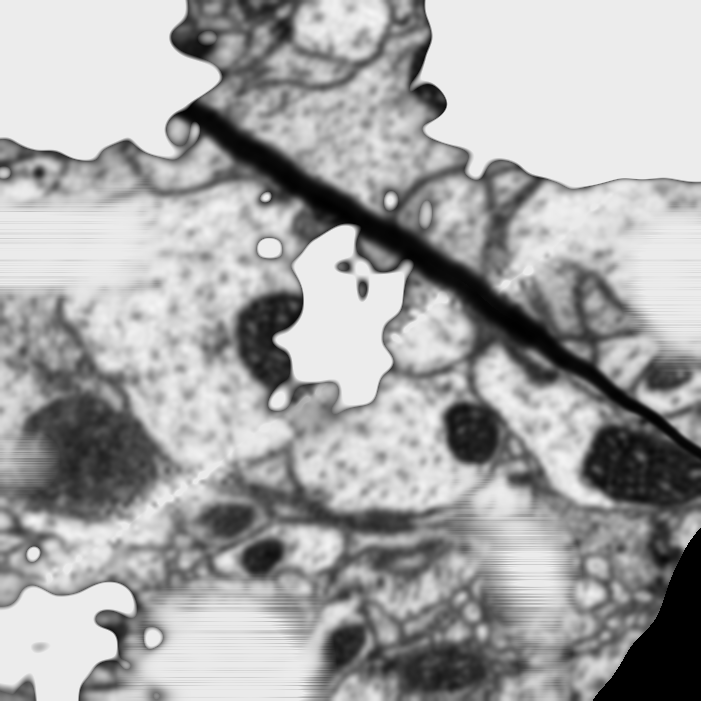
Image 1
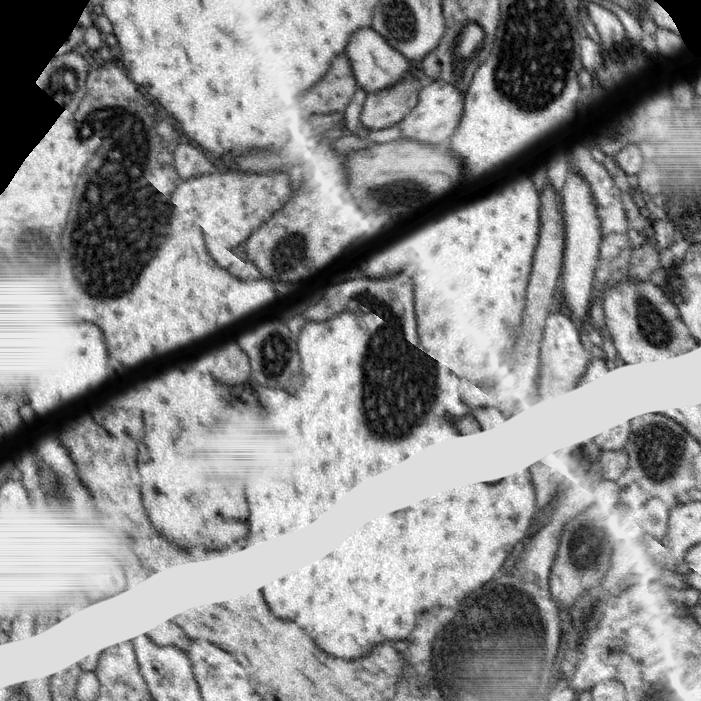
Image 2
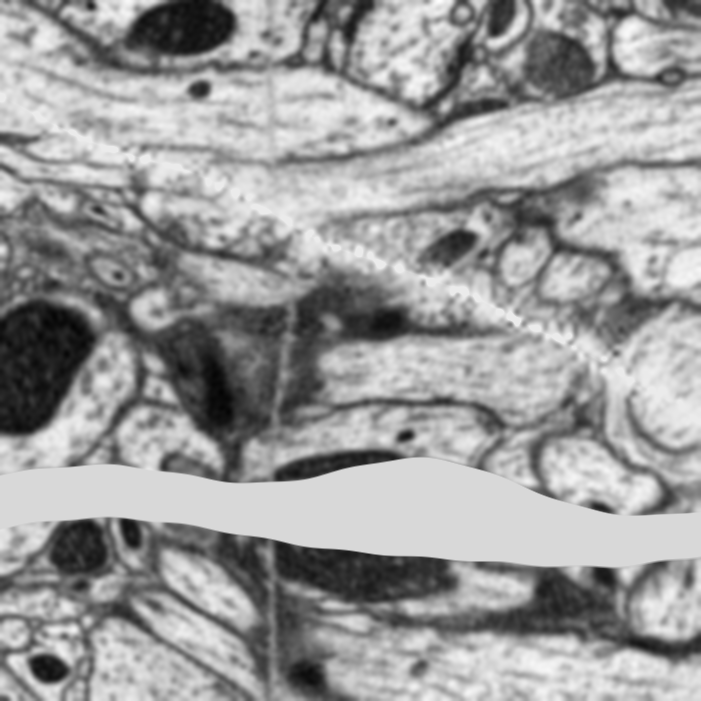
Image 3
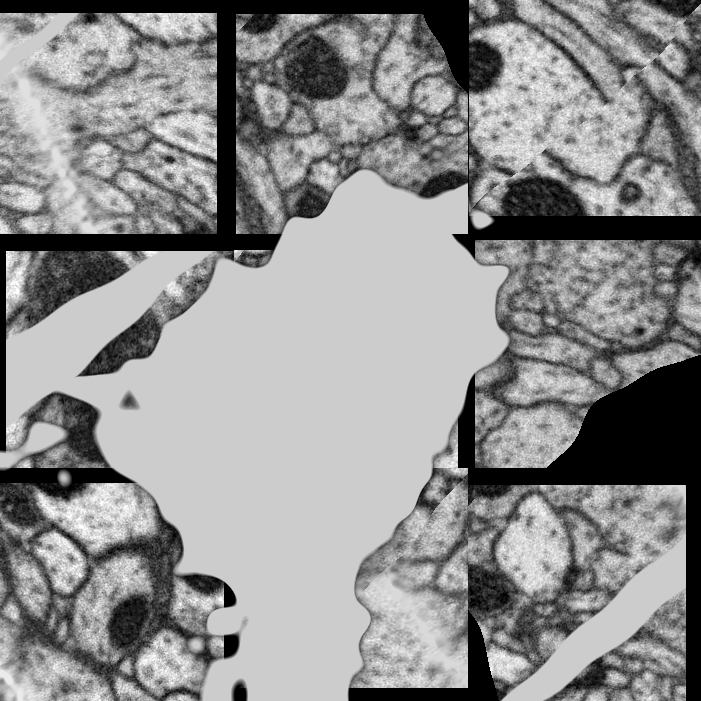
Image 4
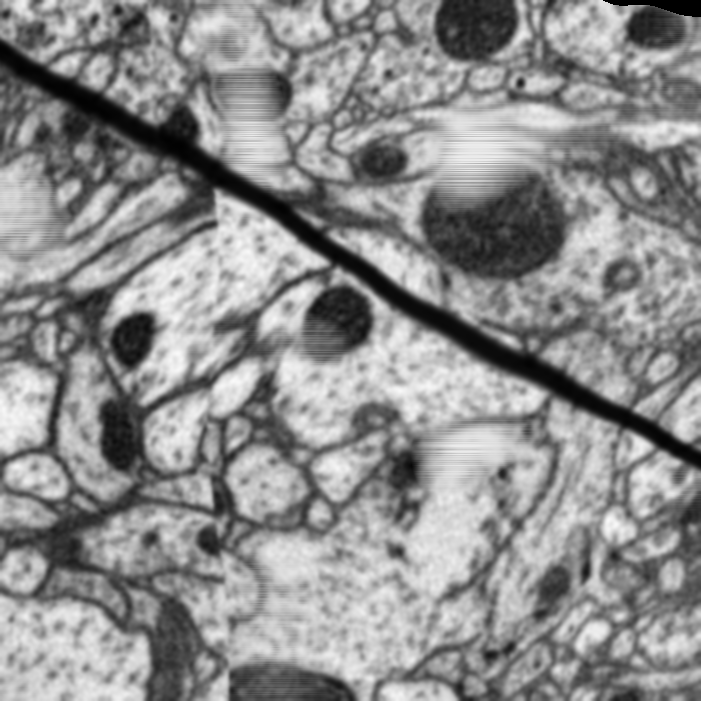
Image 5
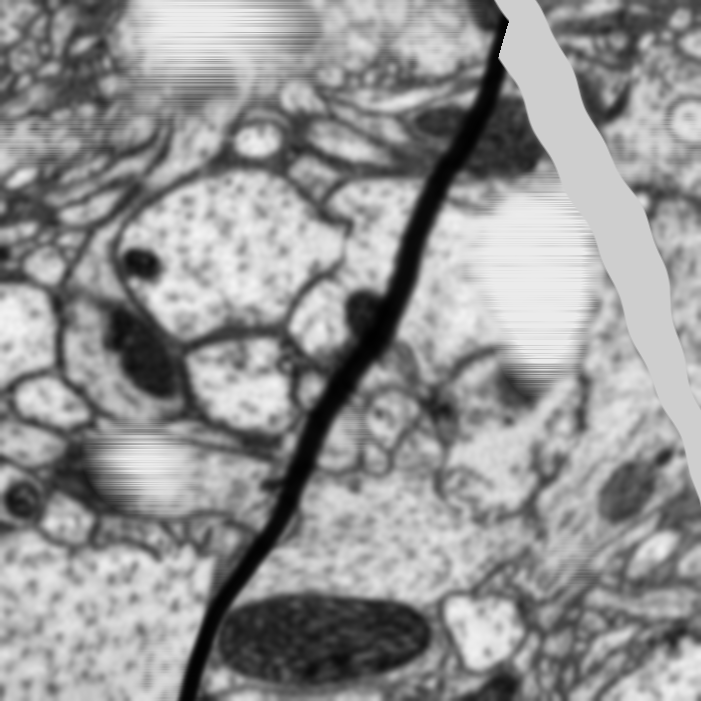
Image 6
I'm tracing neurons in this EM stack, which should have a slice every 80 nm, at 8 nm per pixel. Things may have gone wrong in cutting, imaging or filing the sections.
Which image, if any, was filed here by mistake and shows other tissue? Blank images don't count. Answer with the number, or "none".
3

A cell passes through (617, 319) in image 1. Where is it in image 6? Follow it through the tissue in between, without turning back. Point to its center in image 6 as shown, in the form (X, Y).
(154, 534)

